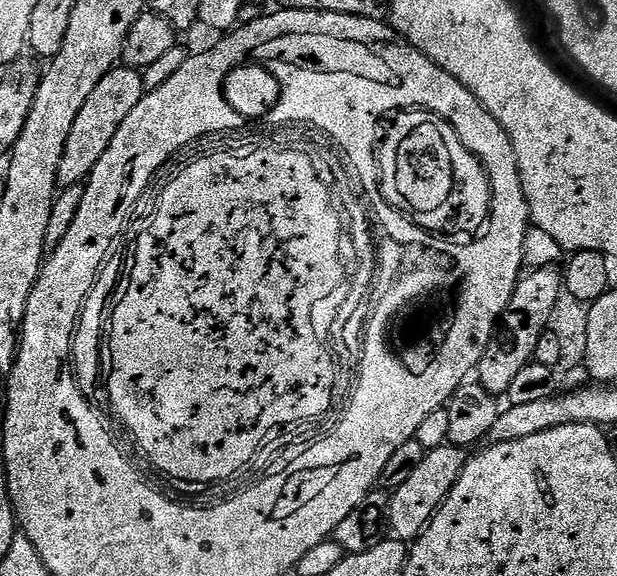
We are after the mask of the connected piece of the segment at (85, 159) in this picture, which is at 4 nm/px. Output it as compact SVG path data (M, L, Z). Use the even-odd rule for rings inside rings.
M117 65L112 68L102 81L98 81L94 93L90 93L86 105L82 105L82 113L74 121L74 129L70 129L70 138L66 141L66 149L62 153L62 165L58 165L57 184L61 188L72 187L75 183L84 183L92 174L94 165L102 161L102 153L110 149L110 141L114 141L114 133L130 117L130 109L142 101L146 93L144 76L135 67Z

